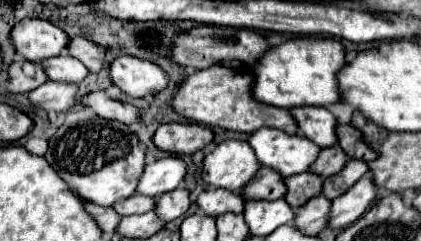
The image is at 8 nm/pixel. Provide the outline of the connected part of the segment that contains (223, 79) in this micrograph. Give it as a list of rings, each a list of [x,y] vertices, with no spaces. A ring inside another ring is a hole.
[[[213,65],[209,69],[201,69],[191,73],[177,89],[175,97],[171,99],[171,107],[183,115],[185,119],[193,123],[203,123],[203,125],[213,125],[229,131],[241,131],[241,133],[253,133],[261,127],[273,127],[281,129],[287,135],[297,133],[297,123],[293,123],[293,115],[287,109],[273,107],[273,105],[263,105],[253,99],[251,95],[251,83],[253,75],[245,71],[235,71],[229,67]]]

